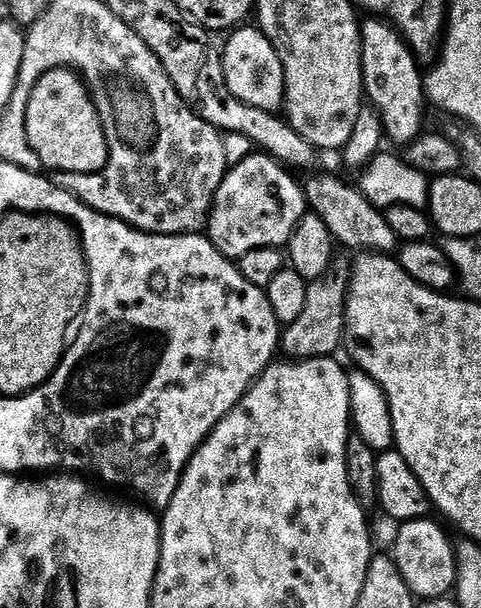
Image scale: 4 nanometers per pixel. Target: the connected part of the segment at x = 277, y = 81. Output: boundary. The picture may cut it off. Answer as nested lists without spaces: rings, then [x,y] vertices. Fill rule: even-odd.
[[[240,26],[232,30],[226,36],[227,44],[221,47],[223,57],[223,72],[227,87],[245,105],[274,111],[276,113],[284,110],[285,104],[285,73],[281,65],[281,57],[277,57],[277,49],[266,39],[258,26]]]

